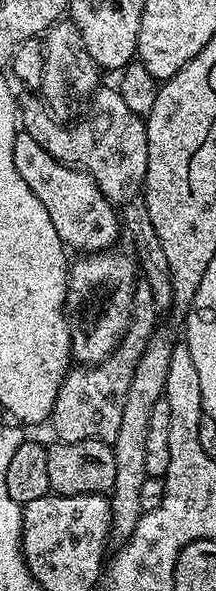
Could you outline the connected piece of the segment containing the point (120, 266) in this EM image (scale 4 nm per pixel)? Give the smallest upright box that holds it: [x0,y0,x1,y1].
[66,248,137,366]

